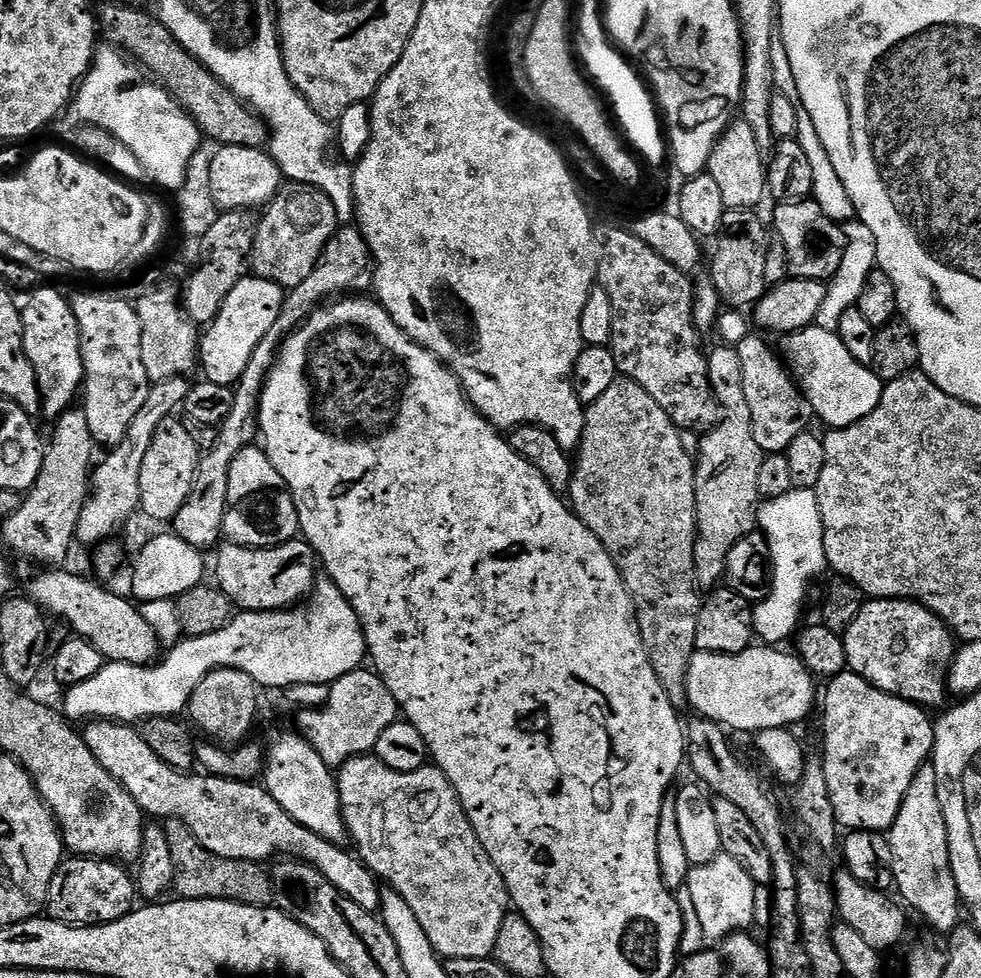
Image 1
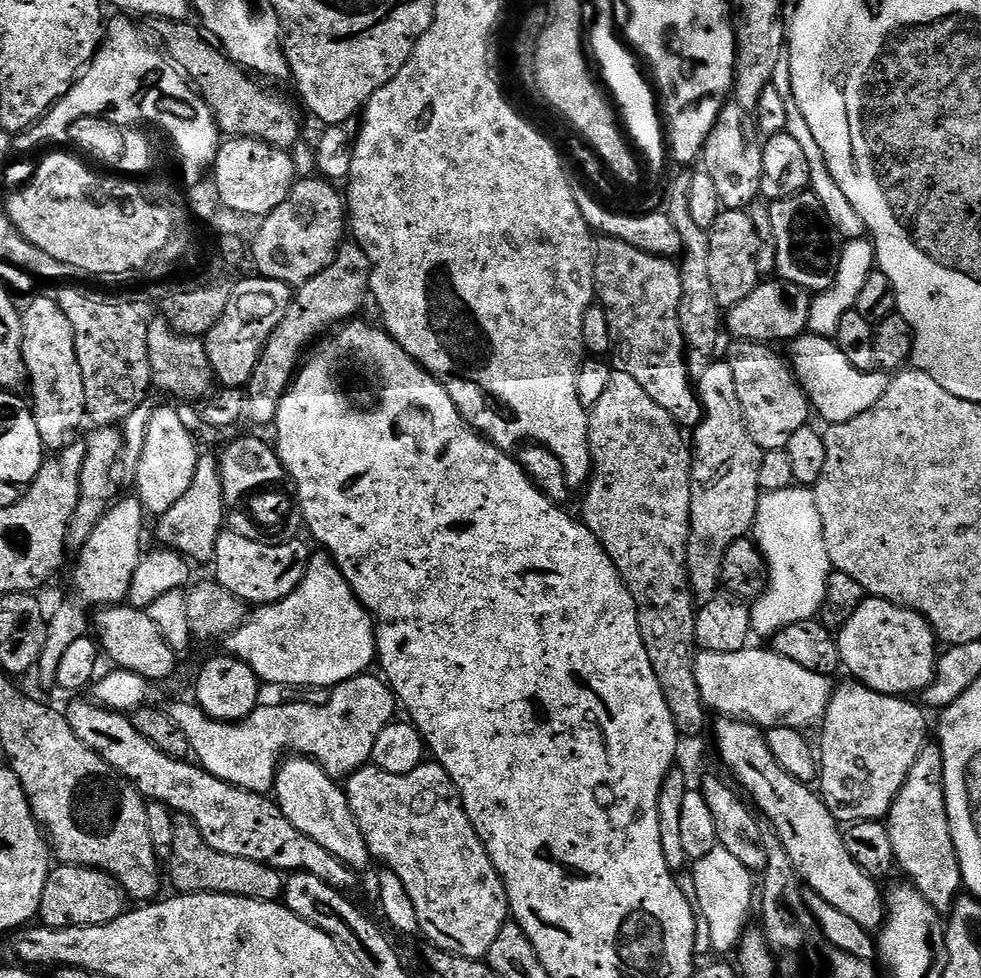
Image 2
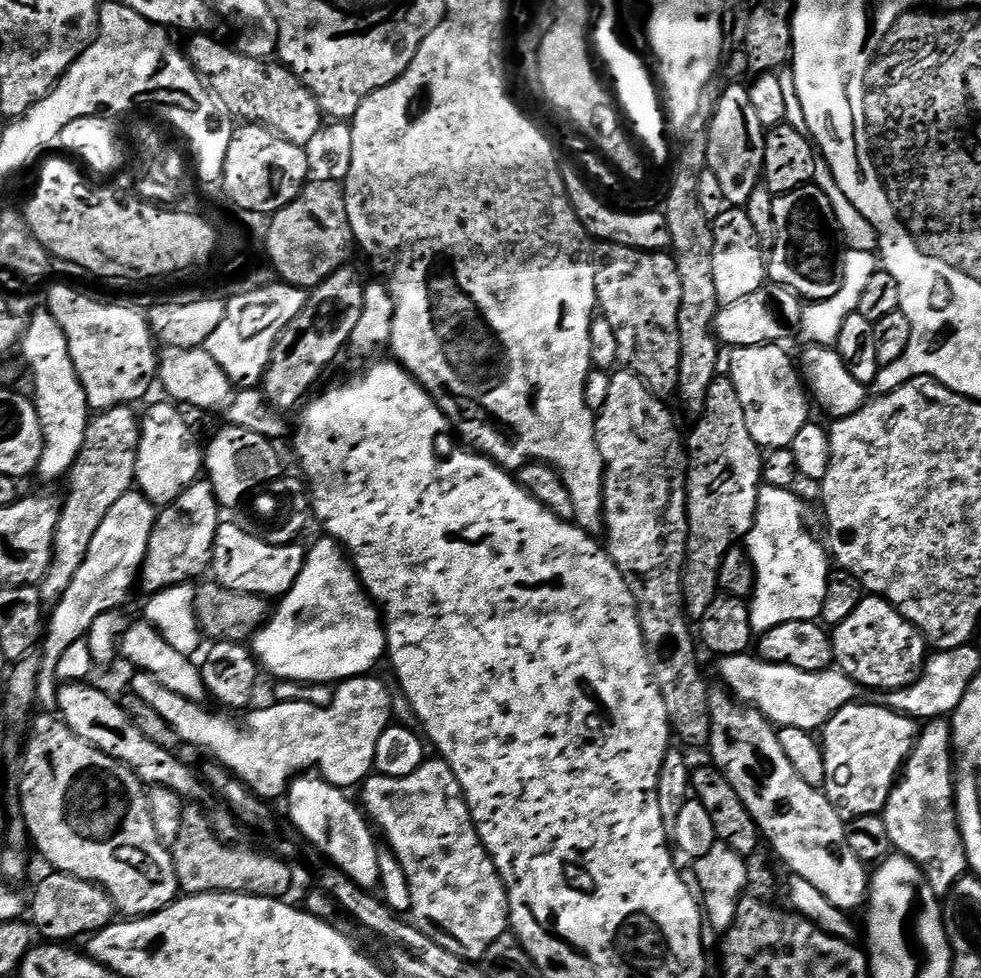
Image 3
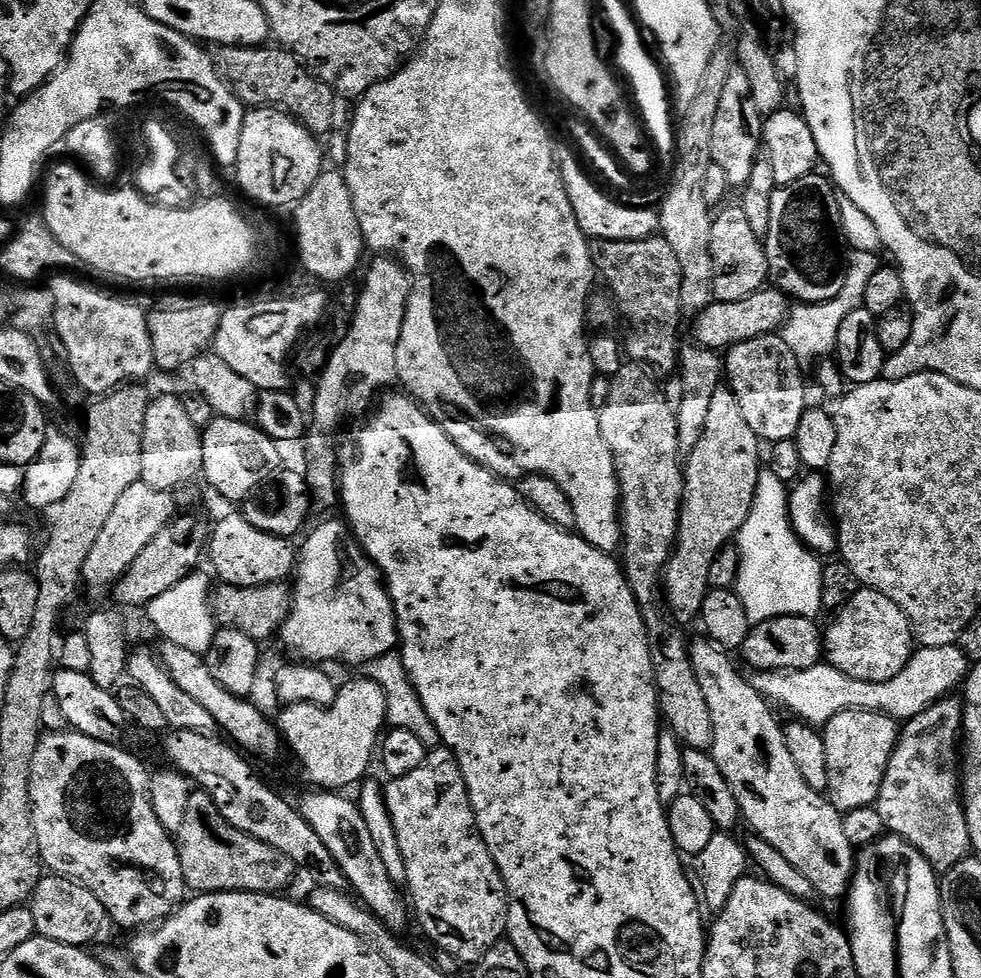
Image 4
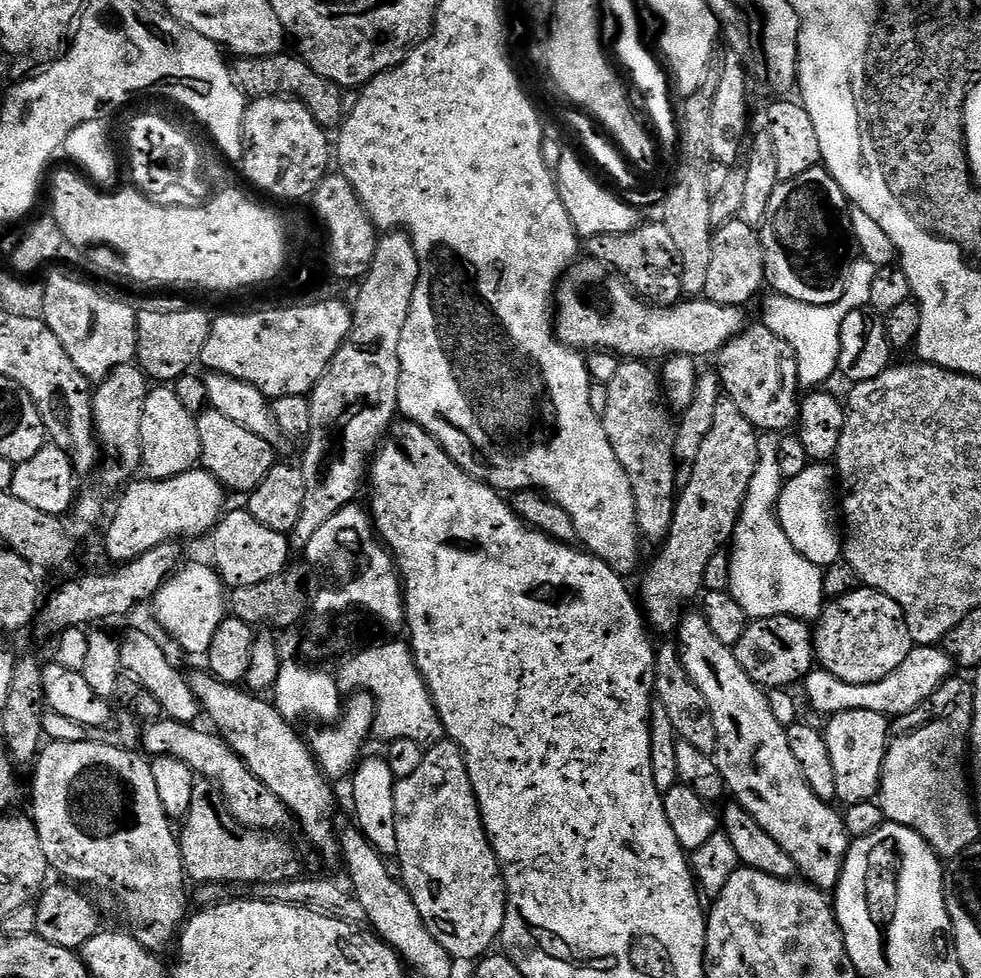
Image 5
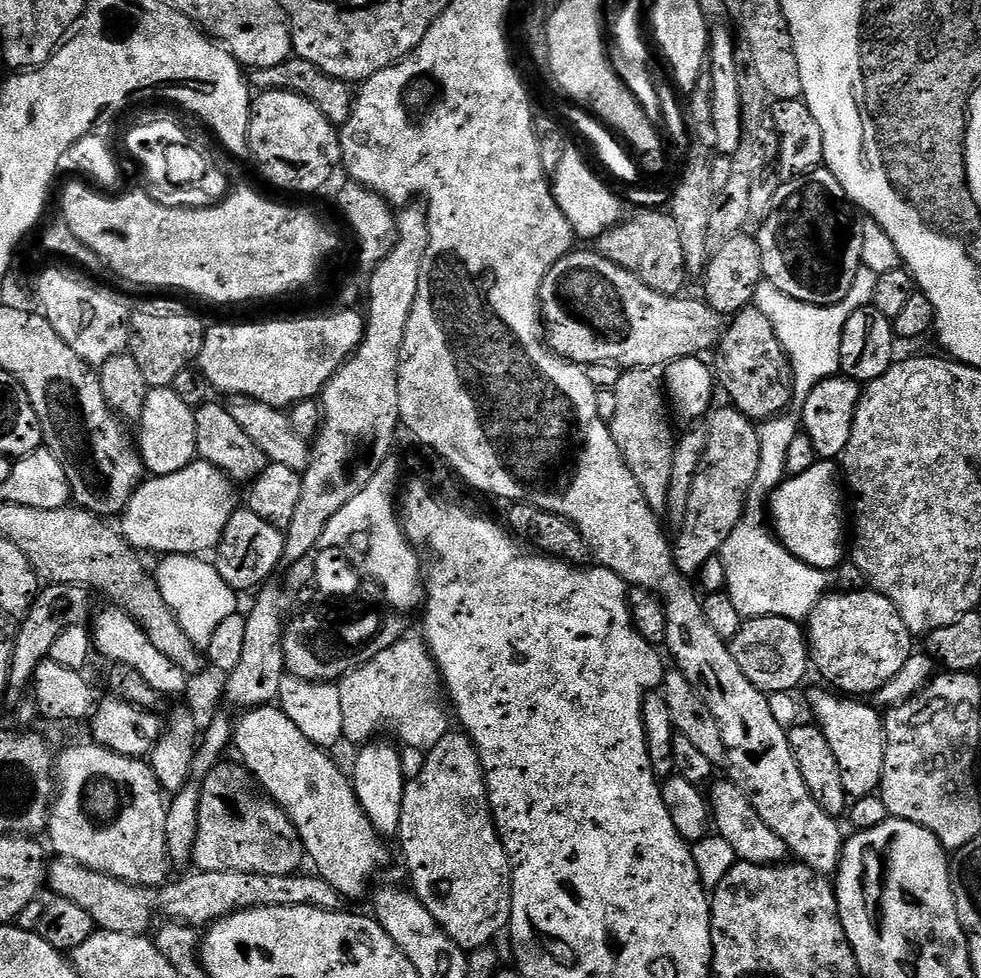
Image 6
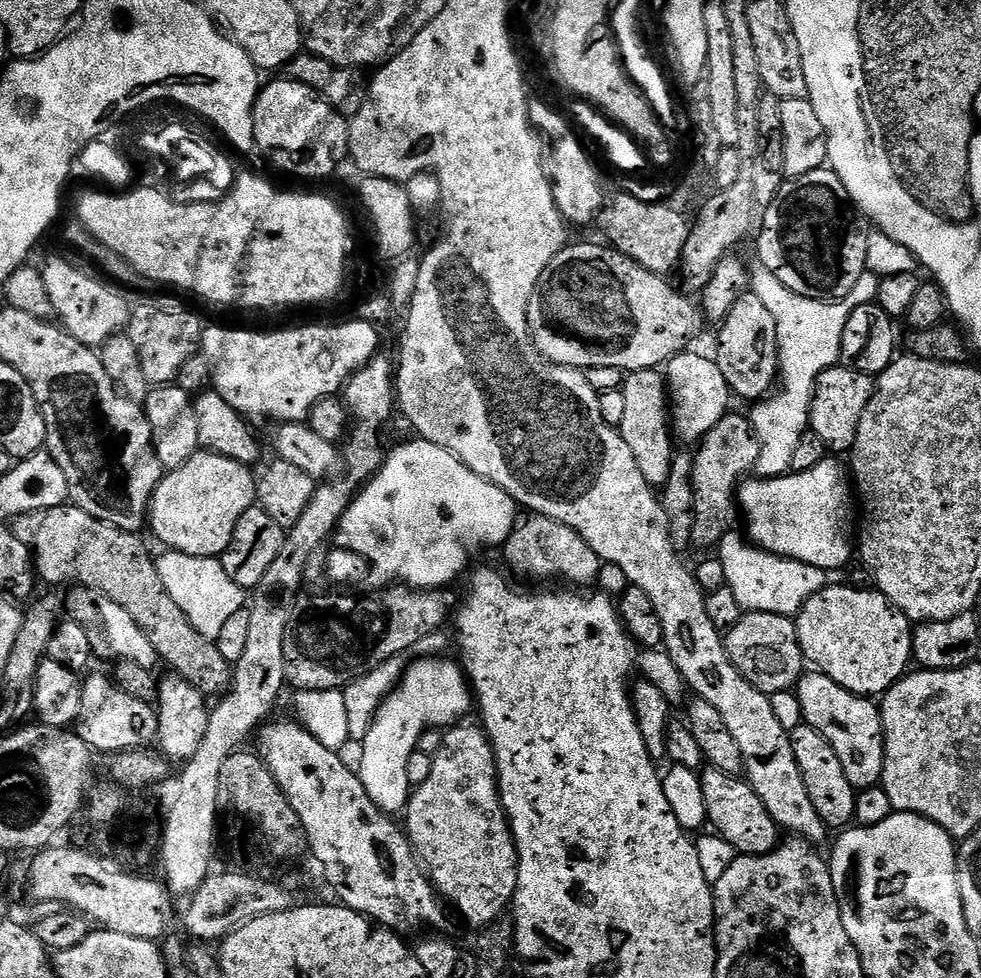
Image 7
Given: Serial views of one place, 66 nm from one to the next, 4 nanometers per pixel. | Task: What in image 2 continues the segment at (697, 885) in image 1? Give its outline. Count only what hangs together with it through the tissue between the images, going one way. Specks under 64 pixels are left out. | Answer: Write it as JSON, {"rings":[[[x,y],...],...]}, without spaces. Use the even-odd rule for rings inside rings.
{"rings":[[[720,845],[693,863],[692,884],[694,902],[701,916],[707,923],[713,948],[718,952],[731,953],[747,929],[746,918],[754,906],[754,876],[738,858]]]}

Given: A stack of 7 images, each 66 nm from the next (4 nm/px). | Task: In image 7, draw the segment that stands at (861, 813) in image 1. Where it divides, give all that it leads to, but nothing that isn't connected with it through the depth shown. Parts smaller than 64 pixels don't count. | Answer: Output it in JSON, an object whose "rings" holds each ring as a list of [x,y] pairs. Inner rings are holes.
{"rings":[[[815,670],[805,671],[794,693],[801,703],[803,723],[818,730],[818,734],[834,746],[834,754],[838,754],[846,778],[850,778],[858,790],[877,787],[884,774],[884,727],[879,707],[869,697],[856,696]]]}

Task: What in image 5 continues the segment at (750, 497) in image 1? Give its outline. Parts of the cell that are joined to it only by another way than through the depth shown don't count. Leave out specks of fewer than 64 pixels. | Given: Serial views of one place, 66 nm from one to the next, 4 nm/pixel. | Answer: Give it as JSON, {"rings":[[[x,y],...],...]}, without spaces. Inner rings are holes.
{"rings":[[[721,399],[720,405],[714,410],[714,426],[710,426],[710,434],[706,434],[706,442],[702,442],[702,450],[692,465],[692,477],[688,486],[679,493],[676,501],[676,513],[672,515],[672,530],[663,541],[664,553],[656,560],[656,565],[648,572],[644,585],[638,591],[638,603],[647,627],[653,633],[661,632],[664,638],[671,634],[679,633],[680,624],[689,611],[692,599],[699,597],[704,592],[704,579],[706,566],[714,554],[718,554],[731,541],[736,533],[736,523],[740,520],[740,511],[744,505],[746,494],[750,490],[750,478],[754,478],[754,470],[760,461],[758,450],[758,432],[752,423],[745,418],[742,410],[734,406],[730,399]]]}

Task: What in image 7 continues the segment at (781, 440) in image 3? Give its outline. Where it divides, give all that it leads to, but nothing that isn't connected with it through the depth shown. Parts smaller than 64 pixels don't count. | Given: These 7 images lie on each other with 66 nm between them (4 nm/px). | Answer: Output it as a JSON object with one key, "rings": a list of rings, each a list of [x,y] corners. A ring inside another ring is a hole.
{"rings":[[[752,291],[734,302],[734,310],[719,325],[720,356],[718,363],[722,378],[726,378],[728,391],[733,397],[741,396],[747,402],[759,402],[777,387],[780,374],[780,347],[778,326],[774,326],[774,314],[762,306]]]}

